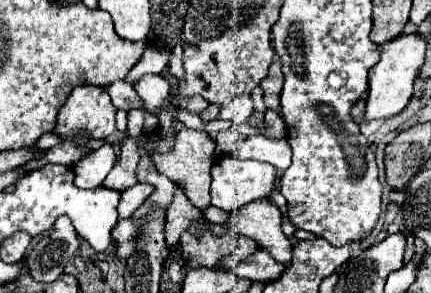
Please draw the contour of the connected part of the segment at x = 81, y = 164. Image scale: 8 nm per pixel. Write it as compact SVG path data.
M105 143L97 151L93 151L89 157L83 157L75 163L75 185L77 187L99 187L111 167L115 165L115 147L111 143Z

